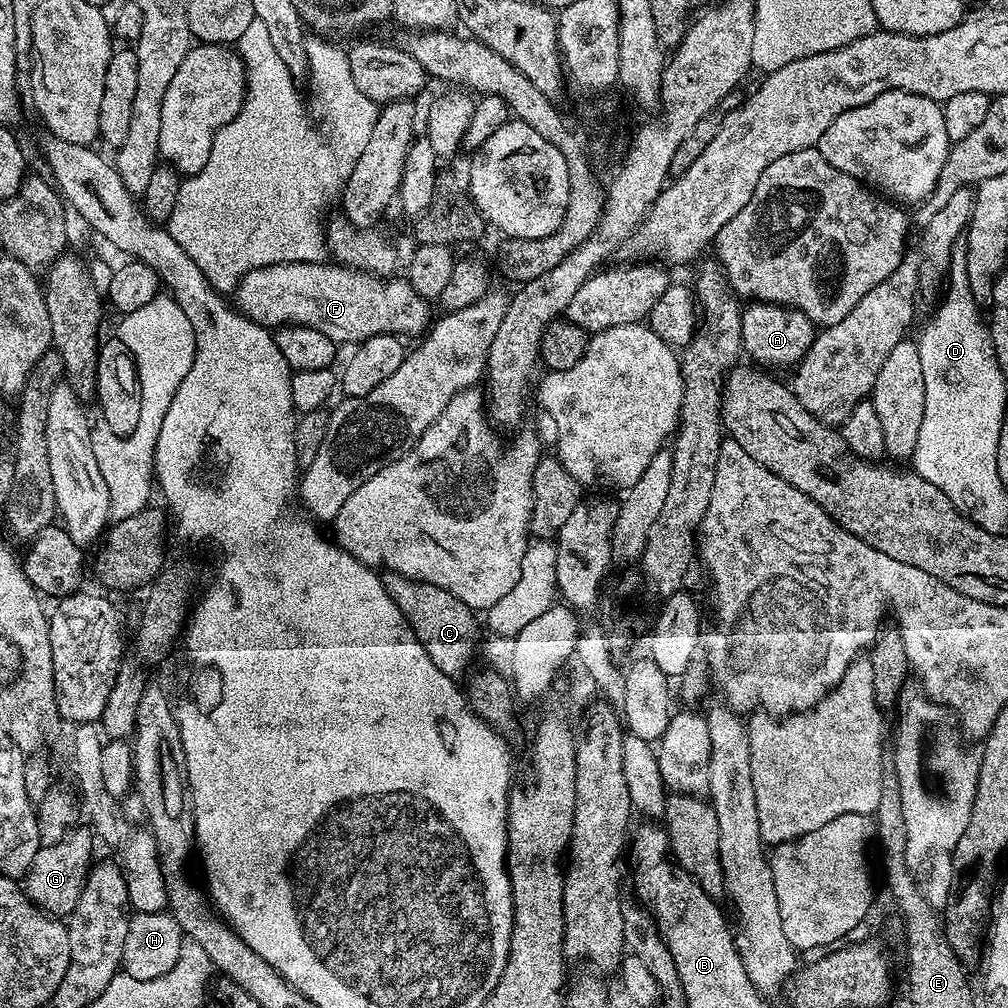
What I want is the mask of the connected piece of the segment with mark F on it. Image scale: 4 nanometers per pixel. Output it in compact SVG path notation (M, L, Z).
M292 262L290 264L275 264L274 266L262 266L258 270L250 270L245 276L239 277L238 283L240 285L236 288L236 300L234 299L235 307L238 309L241 316L250 317L255 324L260 324L269 330L283 328L285 326L306 326L314 330L322 330L322 334L326 334L326 338L335 340L337 345L344 346L344 344L352 344L351 346L359 345L361 341L372 338L374 335L380 335L383 332L395 333L401 338L408 338L408 336L419 337L421 333L429 327L430 319L428 320L428 304L429 301L425 297L420 296L414 290L412 283L406 278L388 278L381 279L381 277L373 276L370 272L362 272L355 268L346 268L343 264L335 262L321 262L318 264L311 264L310 262Z

